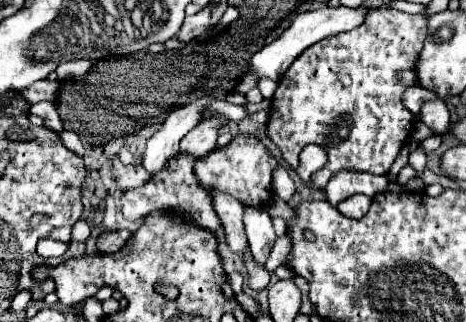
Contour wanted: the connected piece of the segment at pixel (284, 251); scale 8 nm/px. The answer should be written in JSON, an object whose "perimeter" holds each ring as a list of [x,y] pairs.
{"perimeter":[[[284,235],[284,237],[280,237],[280,239],[274,243],[274,247],[272,247],[272,251],[270,251],[270,259],[266,259],[266,265],[264,265],[264,267],[272,273],[276,267],[280,267],[280,265],[286,263],[288,253],[290,253],[290,237]]]}

